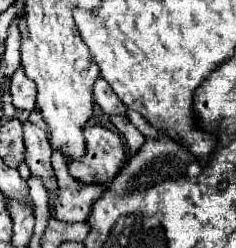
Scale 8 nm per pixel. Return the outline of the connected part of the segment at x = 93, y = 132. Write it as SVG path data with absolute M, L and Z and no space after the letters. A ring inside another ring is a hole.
M89 126L85 128L87 140L87 154L81 158L81 164L69 162L71 174L85 182L85 184L109 184L115 180L119 170L127 164L125 148L121 144L119 134L103 128L103 126Z

